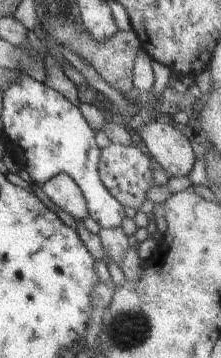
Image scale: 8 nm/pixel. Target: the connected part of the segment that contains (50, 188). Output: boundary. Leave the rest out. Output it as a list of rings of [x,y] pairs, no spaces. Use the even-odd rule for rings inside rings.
[[[58,174],[55,178],[51,178],[45,184],[37,187],[43,190],[48,200],[57,204],[61,210],[65,210],[75,220],[83,220],[89,216],[83,192],[67,174]]]

